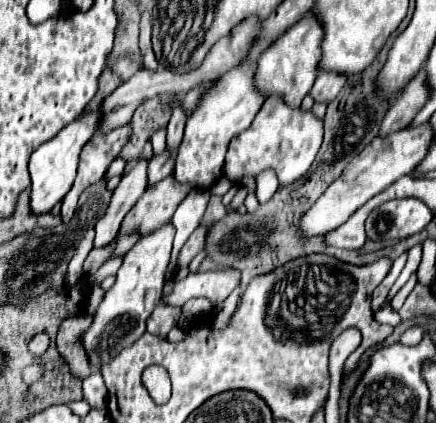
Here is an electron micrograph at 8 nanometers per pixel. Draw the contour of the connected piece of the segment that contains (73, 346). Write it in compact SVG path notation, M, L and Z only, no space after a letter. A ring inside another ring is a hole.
M86 312L74 314L62 320L58 328L58 336L56 336L58 352L68 362L70 372L78 380L84 380L90 376L90 364L88 364L86 352L82 350L82 342L80 342L82 330L86 330L86 326L90 326L88 314Z

